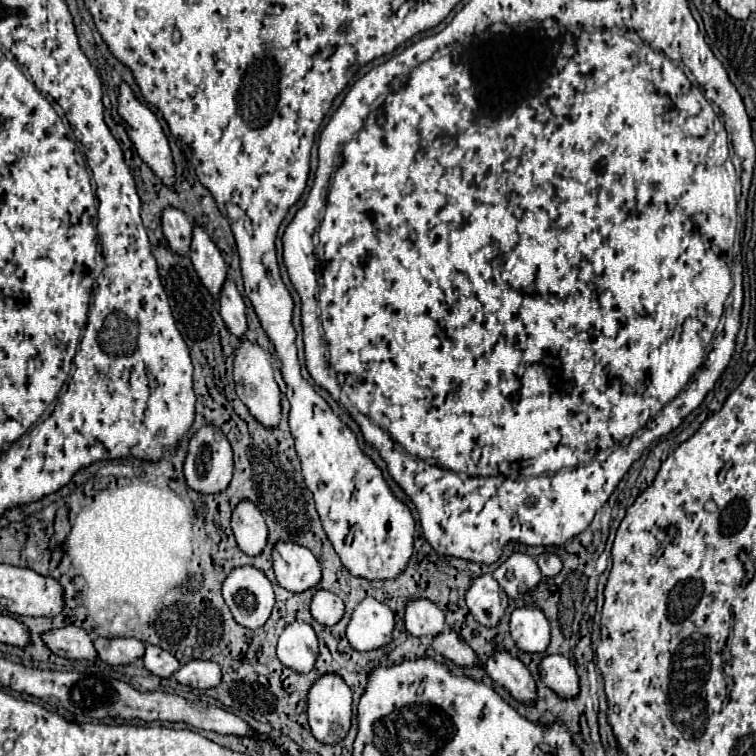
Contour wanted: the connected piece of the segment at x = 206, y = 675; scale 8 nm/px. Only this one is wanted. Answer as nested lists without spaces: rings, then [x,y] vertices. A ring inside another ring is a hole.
[[[190,661],[182,665],[174,679],[182,685],[190,685],[196,689],[210,689],[222,681],[222,669],[214,661]]]

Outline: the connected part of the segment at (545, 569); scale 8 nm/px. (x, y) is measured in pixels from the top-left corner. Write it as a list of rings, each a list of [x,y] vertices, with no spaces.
[[[542,553],[538,557],[538,567],[540,567],[544,577],[556,577],[560,573],[560,569],[562,569],[562,561],[554,553]]]

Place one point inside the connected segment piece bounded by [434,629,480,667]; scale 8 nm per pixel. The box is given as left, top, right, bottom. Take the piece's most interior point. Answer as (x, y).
(448, 644)

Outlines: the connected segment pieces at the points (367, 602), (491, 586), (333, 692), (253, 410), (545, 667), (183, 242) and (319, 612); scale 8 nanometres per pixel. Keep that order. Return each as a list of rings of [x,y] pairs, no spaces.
[[[366,597],[348,623],[346,637],[356,651],[374,651],[392,641],[394,613],[388,605]]]
[[[492,575],[478,577],[472,587],[466,593],[466,605],[472,613],[472,617],[486,627],[494,627],[500,623],[506,607],[508,607],[508,595]]]
[[[340,675],[320,677],[308,693],[308,721],[312,735],[324,745],[340,743],[352,721],[352,691]]]
[[[238,341],[236,347],[236,359],[234,359],[234,381],[236,381],[236,393],[240,401],[248,407],[250,415],[262,423],[268,429],[274,429],[280,423],[282,417],[282,405],[280,405],[280,389],[274,381],[272,375],[272,365],[270,365],[270,355],[256,343],[252,341]]]
[[[564,655],[544,657],[540,663],[540,679],[548,689],[564,699],[572,699],[580,691],[578,673]]]
[[[168,207],[162,215],[162,229],[164,237],[168,239],[168,245],[178,255],[190,253],[190,241],[192,241],[192,221],[174,207]]]
[[[318,589],[312,599],[312,617],[322,625],[336,625],[344,615],[344,601],[324,589]]]

